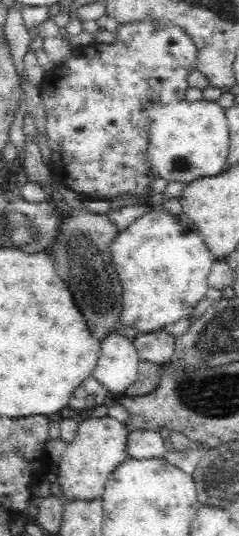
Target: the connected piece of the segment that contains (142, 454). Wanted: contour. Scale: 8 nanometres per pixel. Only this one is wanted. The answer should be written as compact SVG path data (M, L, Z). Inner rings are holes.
M136 430L126 435L127 458L135 460L162 459L168 444L157 432Z

